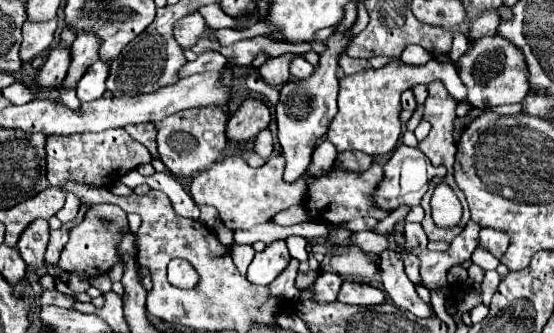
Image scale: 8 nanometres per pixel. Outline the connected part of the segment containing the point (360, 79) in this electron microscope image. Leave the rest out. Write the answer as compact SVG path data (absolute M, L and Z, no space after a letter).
M430 60L422 66L406 66L404 62L392 62L378 70L368 68L340 78L338 114L334 116L326 134L328 140L336 146L338 152L360 150L372 156L380 156L394 150L402 134L400 94L414 84L427 85L434 80L440 80L456 100L466 100L466 86L460 82L458 72L450 62Z

